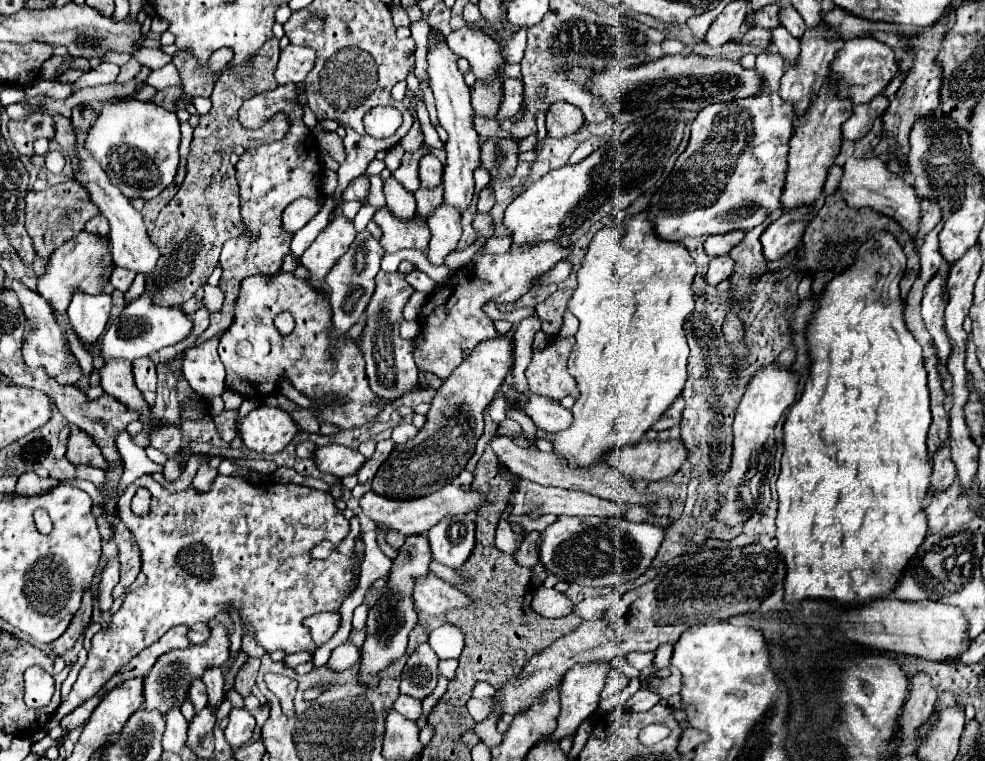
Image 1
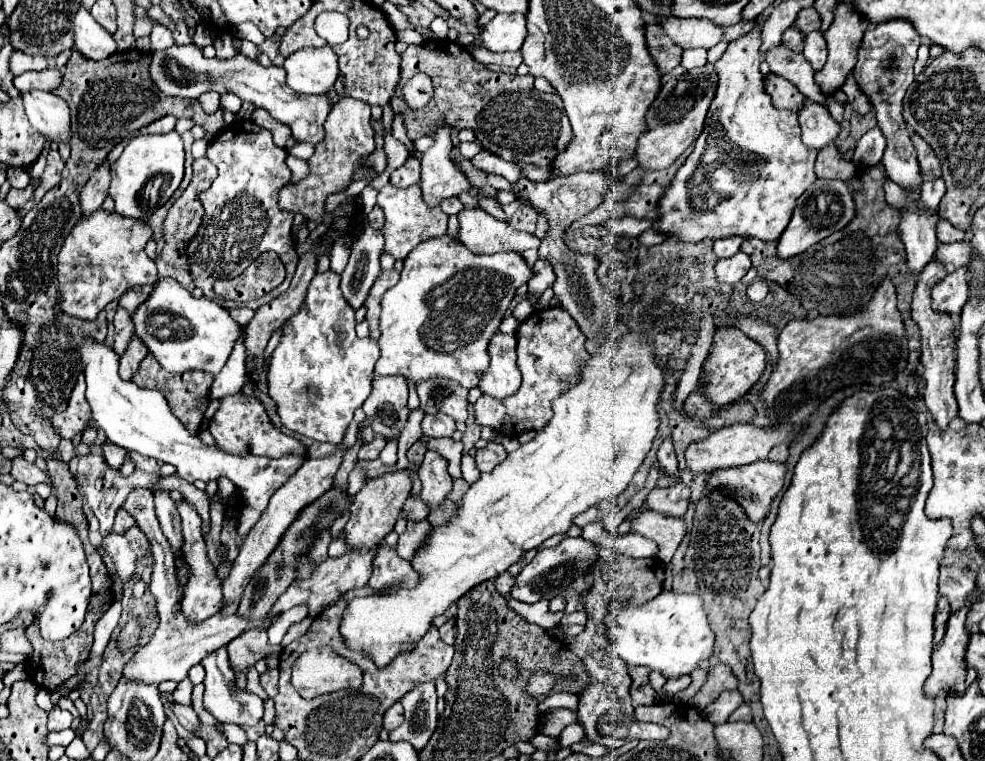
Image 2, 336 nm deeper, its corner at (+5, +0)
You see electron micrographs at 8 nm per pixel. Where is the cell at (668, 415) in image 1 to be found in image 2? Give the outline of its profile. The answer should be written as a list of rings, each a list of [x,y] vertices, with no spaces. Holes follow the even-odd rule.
[[[667,437],[663,439],[659,451],[657,451],[657,461],[661,467],[665,467],[671,475],[677,475],[677,459],[675,459],[675,451],[673,451],[673,439]]]

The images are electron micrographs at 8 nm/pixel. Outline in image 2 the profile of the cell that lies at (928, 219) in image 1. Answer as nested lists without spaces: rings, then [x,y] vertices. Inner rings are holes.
[[[935,179],[935,181],[925,181],[921,187],[921,201],[927,209],[937,209],[941,197],[945,195],[945,183],[943,179]]]

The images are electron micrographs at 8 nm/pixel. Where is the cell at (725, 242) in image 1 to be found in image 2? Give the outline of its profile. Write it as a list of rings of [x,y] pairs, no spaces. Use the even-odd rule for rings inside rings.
[[[727,237],[727,239],[719,239],[713,243],[713,251],[715,255],[721,259],[721,257],[731,257],[739,251],[743,243],[743,237]]]

